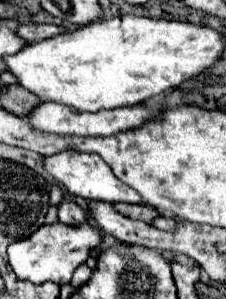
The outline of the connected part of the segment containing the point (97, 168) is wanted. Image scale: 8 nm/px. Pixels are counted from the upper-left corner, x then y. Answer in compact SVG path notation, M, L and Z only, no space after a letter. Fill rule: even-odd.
M65 151L65 153L59 153L59 155L45 157L43 165L45 165L45 171L53 179L57 179L57 183L63 185L71 195L77 195L77 197L83 197L83 199L91 199L91 201L107 201L107 203L115 203L115 201L143 203L143 199L139 197L139 193L135 193L135 189L131 189L129 185L125 185L123 181L119 181L113 175L111 167L99 155Z

